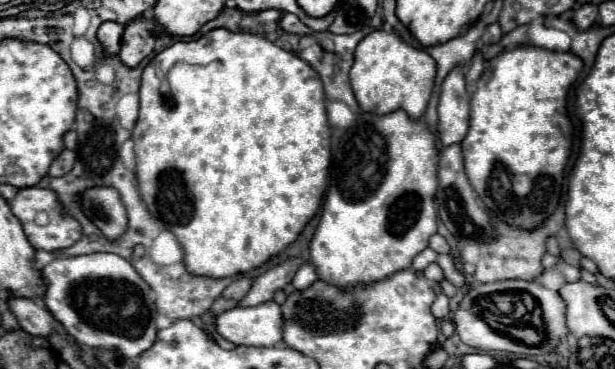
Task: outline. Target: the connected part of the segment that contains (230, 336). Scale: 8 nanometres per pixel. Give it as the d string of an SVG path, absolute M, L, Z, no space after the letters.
M272 300L262 306L242 308L236 306L214 318L216 330L236 346L274 348L282 344L282 310Z

